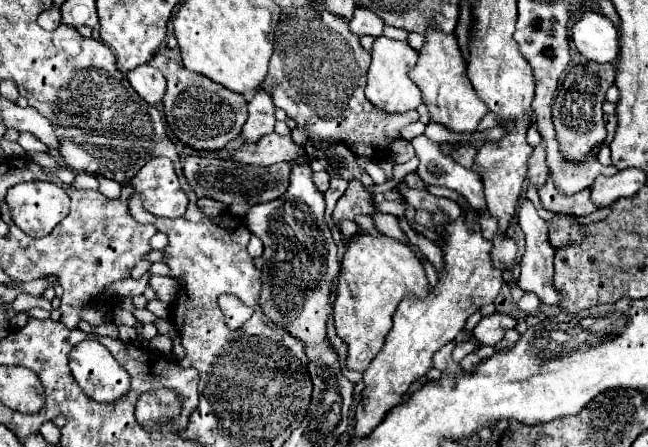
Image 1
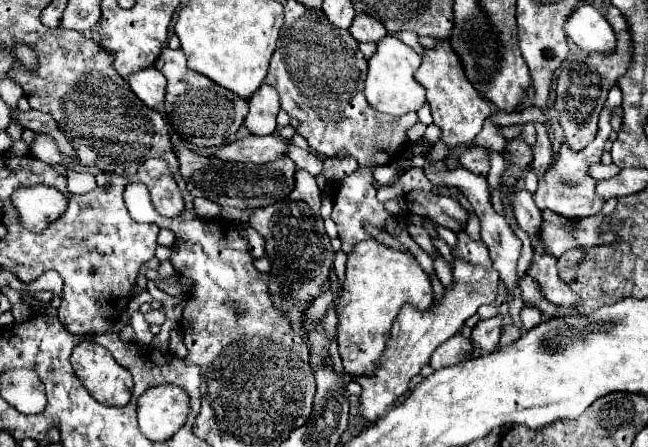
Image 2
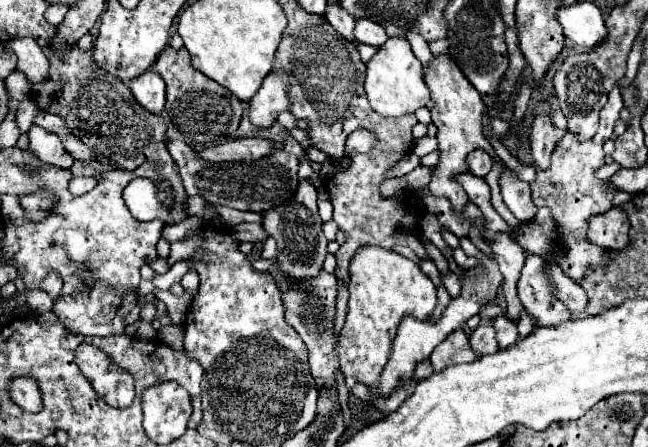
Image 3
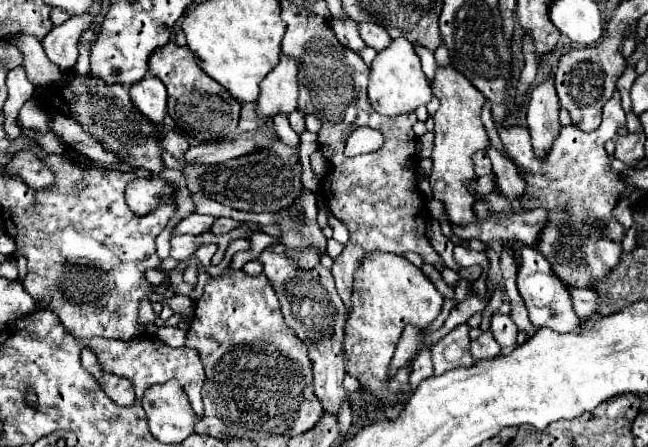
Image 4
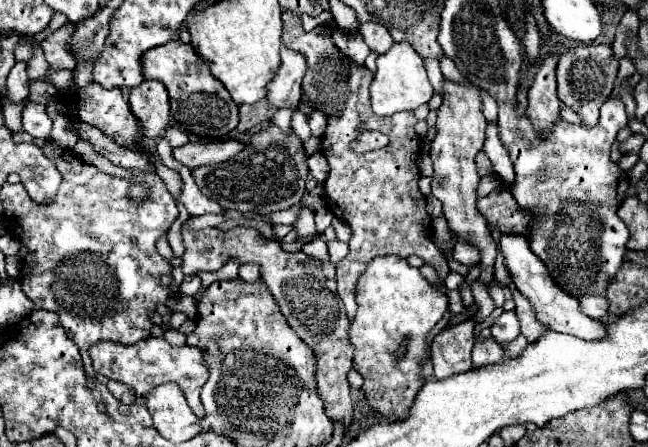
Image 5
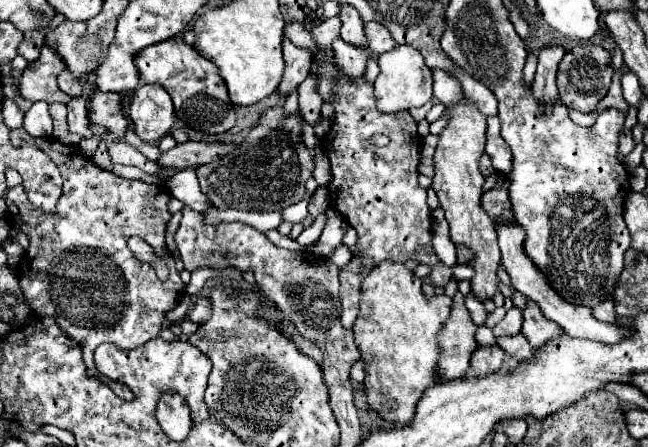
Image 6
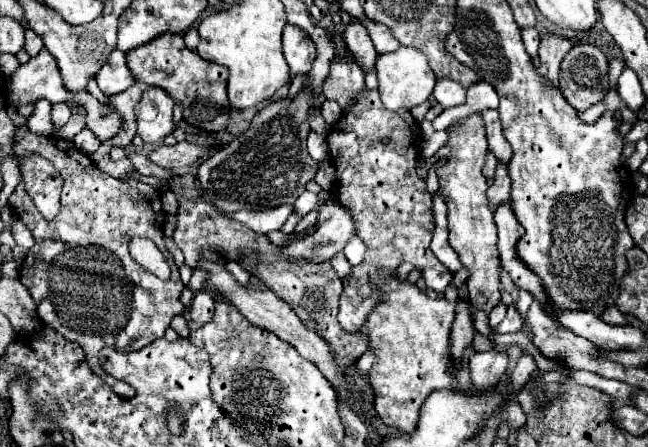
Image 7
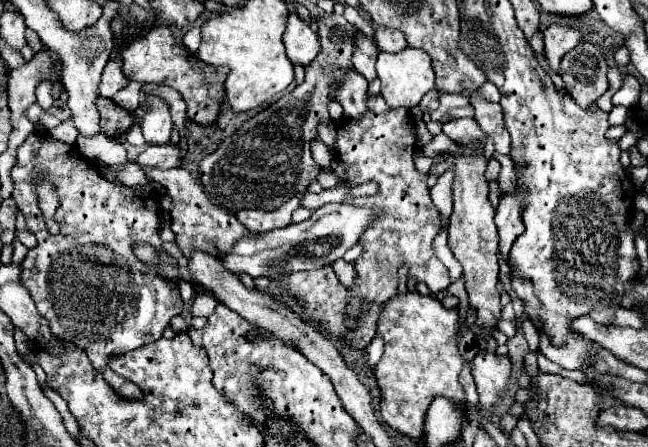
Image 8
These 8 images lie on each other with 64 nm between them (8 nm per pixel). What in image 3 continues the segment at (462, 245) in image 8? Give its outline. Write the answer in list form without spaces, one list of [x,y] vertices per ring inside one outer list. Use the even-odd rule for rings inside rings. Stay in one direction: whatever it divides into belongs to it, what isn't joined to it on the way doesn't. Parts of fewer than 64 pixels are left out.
[[[438,56],[438,58],[434,58],[430,62],[428,70],[424,72],[424,82],[430,88],[430,94],[432,94],[432,100],[434,100],[432,122],[438,128],[436,138],[438,138],[438,152],[440,152],[438,164],[436,164],[436,168],[432,172],[432,180],[430,180],[430,186],[428,186],[430,192],[434,196],[448,198],[450,204],[452,204],[452,208],[454,208],[454,212],[460,214],[470,200],[468,200],[464,188],[456,182],[456,176],[470,172],[468,162],[466,162],[466,156],[472,150],[476,150],[476,148],[484,148],[484,152],[487,152],[494,162],[492,166],[493,170],[485,177],[485,181],[491,190],[491,204],[508,225],[515,228],[519,225],[519,221],[510,212],[506,204],[504,204],[500,193],[499,177],[502,173],[504,163],[496,155],[492,145],[486,140],[486,136],[482,134],[482,114],[486,112],[486,106],[484,106],[484,100],[482,100],[480,92],[476,92],[476,88],[466,80],[466,76],[458,70],[458,66],[448,56]]]

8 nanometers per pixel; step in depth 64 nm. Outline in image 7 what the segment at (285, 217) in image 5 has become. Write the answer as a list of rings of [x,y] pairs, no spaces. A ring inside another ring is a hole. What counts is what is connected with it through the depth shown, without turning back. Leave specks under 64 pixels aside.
[[[304,192],[300,194],[300,198],[294,202],[294,212],[298,212],[300,216],[308,214],[310,210],[316,210],[320,206],[320,196],[312,194],[312,192]]]

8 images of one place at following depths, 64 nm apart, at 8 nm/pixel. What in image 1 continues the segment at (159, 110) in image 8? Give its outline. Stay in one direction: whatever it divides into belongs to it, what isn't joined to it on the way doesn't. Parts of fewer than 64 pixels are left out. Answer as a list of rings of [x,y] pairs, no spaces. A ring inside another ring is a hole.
[[[150,64],[138,66],[136,70],[130,70],[128,74],[128,82],[132,84],[132,88],[148,102],[148,104],[160,104],[164,98],[164,90],[166,90],[166,78],[164,74],[160,74],[160,70],[156,70]]]

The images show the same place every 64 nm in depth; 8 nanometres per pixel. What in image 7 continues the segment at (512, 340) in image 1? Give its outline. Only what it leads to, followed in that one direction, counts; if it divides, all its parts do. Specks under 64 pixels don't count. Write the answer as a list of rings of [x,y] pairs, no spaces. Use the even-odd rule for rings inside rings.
[[[510,304],[510,306],[508,306],[508,314],[506,314],[506,318],[504,318],[494,330],[496,330],[498,334],[512,334],[512,332],[518,332],[520,328],[522,328],[522,318],[520,318],[516,306]]]

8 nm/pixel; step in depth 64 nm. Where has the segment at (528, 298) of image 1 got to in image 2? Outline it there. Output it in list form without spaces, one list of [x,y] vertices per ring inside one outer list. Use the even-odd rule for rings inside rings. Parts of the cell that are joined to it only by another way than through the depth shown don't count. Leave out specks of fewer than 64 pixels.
[[[528,306],[522,308],[522,332],[532,330],[540,322],[542,322],[542,314],[538,314],[536,308],[528,308]]]

